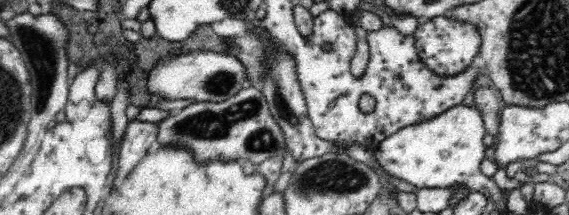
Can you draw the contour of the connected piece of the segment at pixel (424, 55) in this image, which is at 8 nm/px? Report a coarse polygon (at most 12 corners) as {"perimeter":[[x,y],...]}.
{"perimeter":[[437,16],[412,37],[420,61],[455,76],[477,60],[472,24]]}

